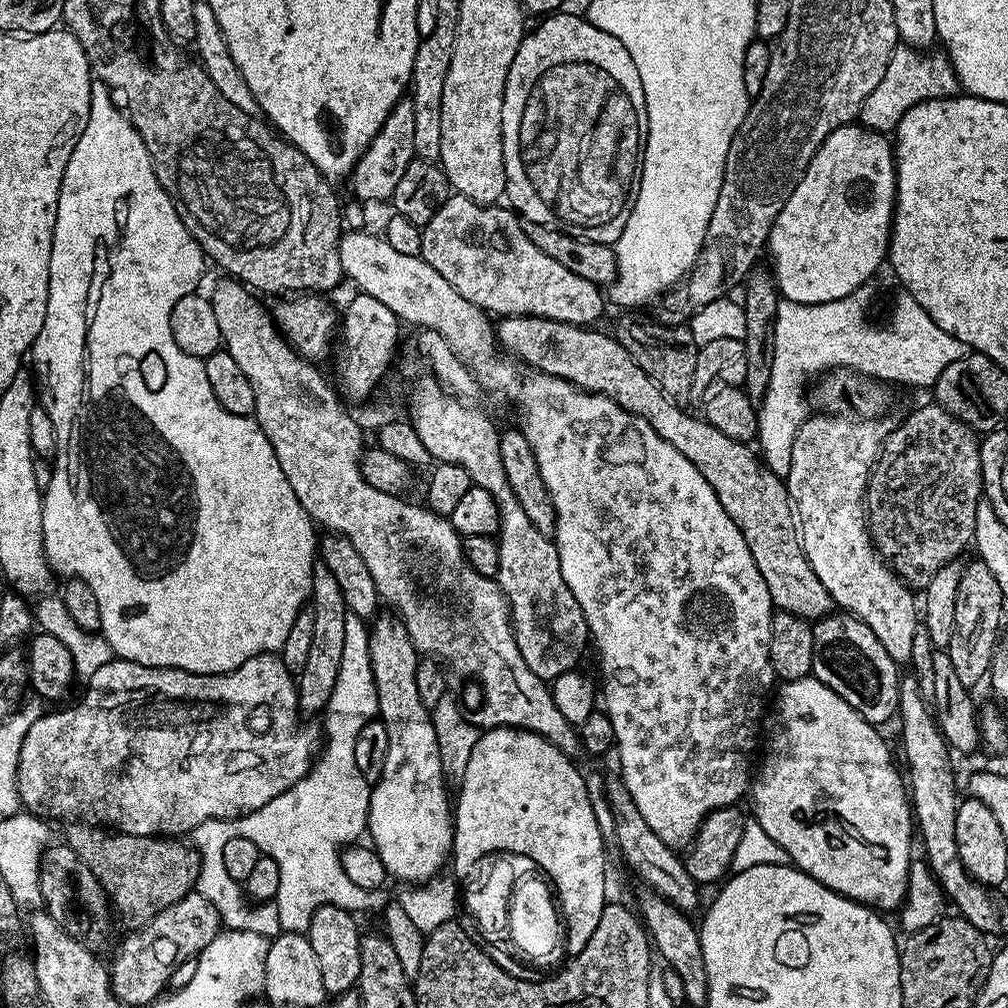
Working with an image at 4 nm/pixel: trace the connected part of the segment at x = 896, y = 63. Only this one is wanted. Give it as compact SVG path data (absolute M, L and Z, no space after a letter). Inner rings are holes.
M898 46L892 52L882 81L870 92L863 102L859 121L863 127L872 132L890 134L895 131L898 122L904 117L904 112L916 104L926 100L951 99L959 91L959 80L953 70L947 55L938 52L921 52L904 46Z

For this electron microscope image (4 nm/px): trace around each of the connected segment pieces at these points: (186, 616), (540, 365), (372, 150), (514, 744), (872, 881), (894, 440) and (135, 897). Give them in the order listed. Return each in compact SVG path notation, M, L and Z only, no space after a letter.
M99 82L93 83L92 97L90 98L90 122L86 122L86 130L82 130L82 138L78 138L78 146L74 146L74 154L70 154L70 162L66 162L66 174L62 178L62 186L58 194L58 218L54 222L54 238L50 250L50 290L46 302L46 322L42 322L42 330L30 349L30 360L32 356L32 364L36 367L34 380L38 385L38 400L46 410L46 414L50 414L50 422L54 422L56 431L56 455L52 464L50 486L43 489L42 492L44 498L42 506L44 549L48 565L51 566L53 573L60 575L61 572L61 577L75 578L86 582L86 586L90 586L90 590L94 590L94 598L98 598L98 614L102 614L100 632L108 639L108 645L119 659L138 662L142 666L151 668L177 668L199 676L219 676L225 672L233 672L242 666L242 662L255 656L279 653L282 642L286 642L286 634L290 634L290 626L294 626L294 618L298 618L301 608L309 603L312 595L312 566L318 560L318 535L316 536L318 528L302 506L302 502L298 502L298 494L294 494L294 486L290 486L290 482L286 482L286 474L282 474L282 466L278 466L274 446L270 446L259 422L252 416L239 416L230 414L230 410L222 410L218 398L214 398L214 390L210 390L210 381L206 378L204 360L201 357L186 354L180 349L178 342L174 342L174 334L170 330L170 314L174 310L178 298L186 298L199 289L196 287L199 286L200 279L204 276L204 264L206 265L204 251L200 249L199 242L193 238L190 230L186 230L182 218L178 218L178 210L174 206L174 202L158 182L158 178L154 174L154 166L150 162L150 154L146 150L138 130L117 108L108 89Z
M506 316L499 321L498 324L498 339L509 353L515 354L524 363L530 365L532 368L538 369L540 372L545 372L551 376L557 376L563 380L569 380L571 384L575 384L577 388L582 388L586 392L599 392L603 395L609 396L614 402L618 402L618 406L622 406L627 412L632 412L636 416L641 416L646 422L650 422L650 426L654 426L654 430L662 438L666 438L666 442L670 442L670 446L674 446L674 450L680 451L681 454L686 454L686 458L690 458L690 462L694 462L694 466L698 466L698 470L702 474L702 478L706 478L706 482L710 482L710 486L714 486L714 494L718 494L718 502L722 502L722 510L726 510L726 514L730 514L730 518L734 518L734 526L738 526L738 530L742 530L742 538L746 538L746 546L750 546L750 554L754 554L754 566L758 566L758 574L762 574L762 582L766 582L766 590L770 590L770 598L773 605L781 612L789 612L795 616L801 616L802 619L809 622L815 622L822 616L827 616L833 611L834 605L830 594L826 590L826 586L822 586L822 582L818 582L818 574L814 574L814 570L810 566L810 562L806 558L803 548L800 546L800 538L798 535L798 521L794 515L792 507L792 499L788 496L787 483L781 477L775 476L772 471L764 465L763 459L755 451L752 452L747 443L742 440L735 440L734 438L726 438L726 434L722 434L722 430L714 430L714 426L710 426L707 420L691 416L688 412L683 412L681 405L670 399L670 397L662 391L661 388L649 378L642 370L642 366L638 366L634 362L634 358L630 358L630 354L623 346L616 341L615 335L604 332L592 332L596 330L589 330L587 327L579 324L563 324L557 320L550 318L538 318L537 316Z
M405 98L398 101L390 110L382 130L370 142L370 146L360 153L358 162L352 167L350 181L352 180L352 192L357 201L384 200L391 201L394 190L398 190L398 181L402 179L402 173L406 166L416 156L414 150L414 106L411 99Z
M489 728L481 731L467 763L464 784L458 789L460 801L455 801L454 804L450 868L453 873L466 871L468 864L472 864L472 860L476 860L476 856L480 856L480 852L488 852L488 848L516 848L516 852L528 852L528 856L536 856L536 860L540 860L540 864L544 864L544 868L548 868L548 872L552 872L552 876L556 876L556 884L560 884L560 892L564 892L564 908L568 908L568 918L575 932L574 950L578 953L586 946L586 942L590 942L590 934L594 934L594 926L598 926L598 918L602 918L602 910L606 903L604 899L604 870L606 867L604 847L606 847L606 841L600 832L592 803L588 797L588 787L584 781L585 773L579 772L572 763L574 763L573 757L558 750L558 746L554 746L536 732L527 732L524 728Z
M811 675L781 683L775 689L770 711L766 716L766 735L762 740L764 761L758 764L750 780L751 815L760 823L762 830L766 830L766 834L770 834L770 838L774 838L774 842L778 842L778 846L782 846L782 850L786 850L789 861L795 867L802 869L804 873L812 876L818 882L822 882L822 886L834 890L838 895L844 896L848 900L856 900L859 904L867 904L881 913L888 914L891 908L893 911L903 903L903 896L908 888L908 871L914 859L914 853L912 853L914 813L905 781L902 779L901 769L900 772L896 769L887 744L876 732L879 732L877 725L862 718L862 714L858 714L858 710L854 710L850 706L850 702L838 698L838 694L834 694L834 690L830 690L830 686L818 682L815 676Z
M935 402L924 404L921 408L916 408L904 422L896 429L892 429L885 435L881 444L877 458L873 463L872 471L869 473L868 488L865 492L865 515L868 525L869 536L872 539L873 547L877 553L889 564L895 574L904 581L905 584L916 590L923 590L938 574L942 565L949 563L964 547L973 543L976 535L976 511L982 502L982 485L980 483L980 441L977 433L968 425L954 418L944 408Z
M72 822L67 825L66 842L96 873L98 882L108 895L115 915L139 930L162 910L174 906L196 886L200 876L200 854L180 838L163 836L131 836L103 826Z

